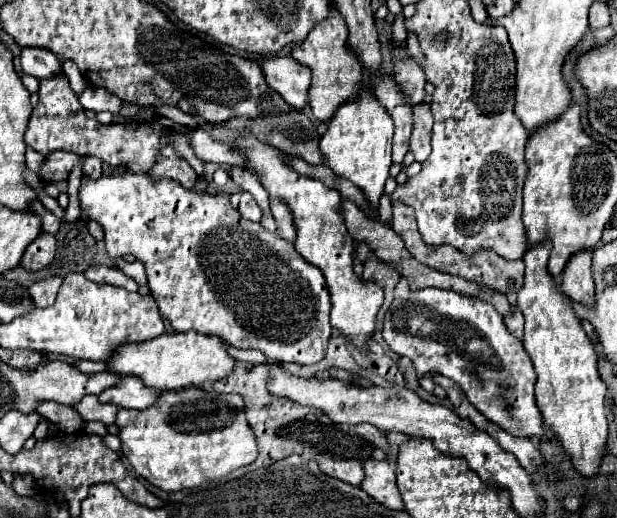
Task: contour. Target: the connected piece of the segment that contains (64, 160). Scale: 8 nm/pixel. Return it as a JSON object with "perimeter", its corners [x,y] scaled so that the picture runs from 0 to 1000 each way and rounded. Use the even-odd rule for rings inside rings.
{"perimeter":[[[89,292],[76,299],[66,330],[76,349],[105,349],[122,319],[135,319],[135,303],[109,292]]]}

